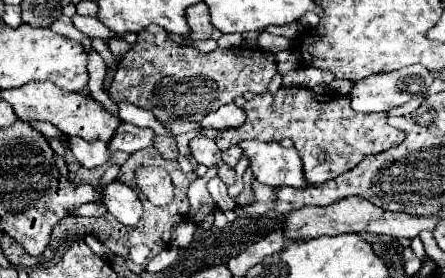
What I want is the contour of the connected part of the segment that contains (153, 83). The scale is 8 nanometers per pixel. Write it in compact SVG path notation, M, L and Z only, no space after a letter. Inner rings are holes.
M154 28L150 34L148 30L140 32L140 42L136 42L132 50L124 54L108 94L116 104L126 100L134 106L150 110L160 122L200 122L208 110L218 110L222 104L232 104L234 98L242 96L244 92L266 92L274 74L276 60L270 52L238 46L226 50L218 48L214 52L202 54L196 48L172 42L168 34L166 40L160 42Z

